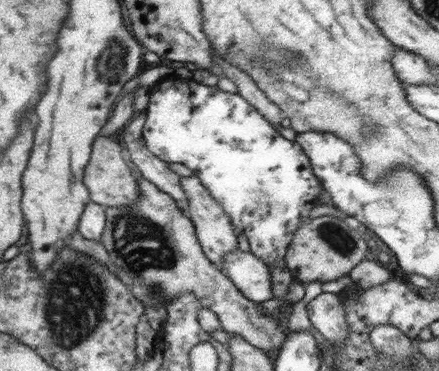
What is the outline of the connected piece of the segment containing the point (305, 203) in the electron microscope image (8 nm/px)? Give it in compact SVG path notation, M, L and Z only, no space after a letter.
M174 76L167 77L152 87L149 104L146 109L146 121L143 125L143 138L146 147L159 157L162 161L168 163L182 163L188 169L194 171L201 184L210 192L210 195L221 206L224 212L228 214L234 226L234 234L246 235L246 239L250 243L250 251L256 257L259 257L272 272L273 298L282 299L288 293L288 287L293 281L293 275L289 271L289 267L285 264L285 255L288 246L292 244L292 237L296 234L296 230L302 224L310 221L310 211L313 206L320 205L323 186L319 179L313 174L309 157L304 153L302 146L294 139L288 140L284 138L280 132L252 105L250 105L240 94L229 93L219 90L217 86L206 86L195 82L193 79L181 79Z

